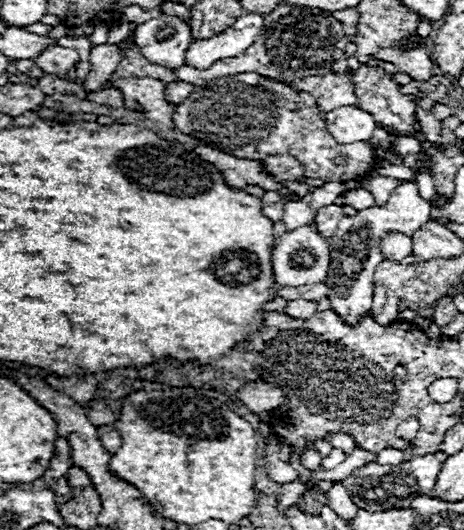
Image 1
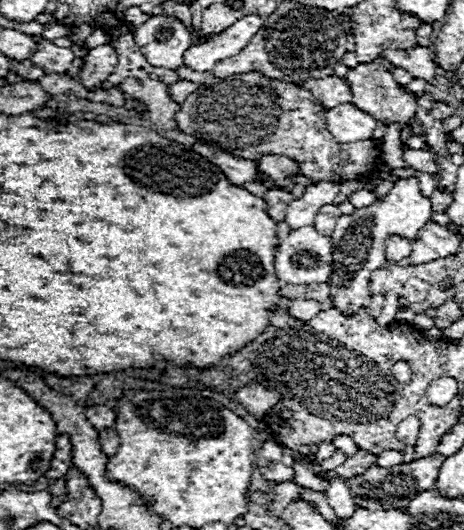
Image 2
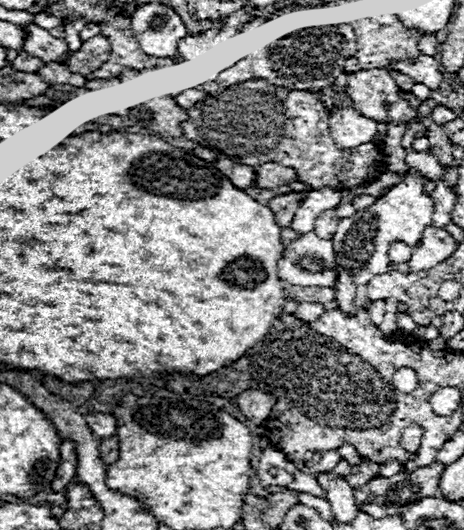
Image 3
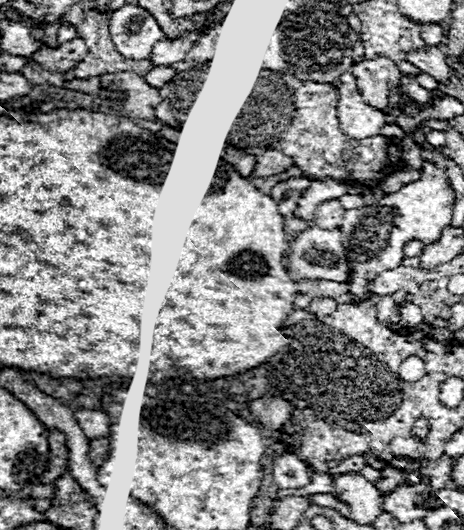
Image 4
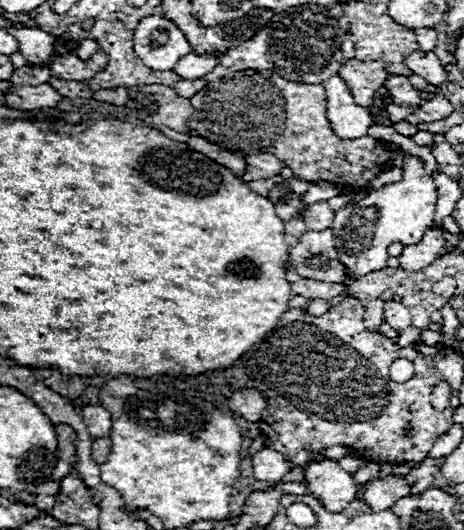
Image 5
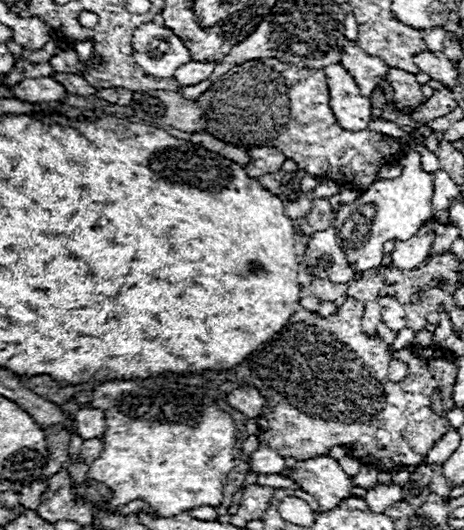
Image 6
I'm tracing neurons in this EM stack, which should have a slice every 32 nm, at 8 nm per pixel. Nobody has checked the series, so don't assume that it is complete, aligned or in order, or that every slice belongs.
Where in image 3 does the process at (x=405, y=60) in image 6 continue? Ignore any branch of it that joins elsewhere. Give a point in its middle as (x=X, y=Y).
(x=380, y=36)

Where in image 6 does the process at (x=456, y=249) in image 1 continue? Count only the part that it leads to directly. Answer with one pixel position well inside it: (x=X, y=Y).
(x=407, y=254)

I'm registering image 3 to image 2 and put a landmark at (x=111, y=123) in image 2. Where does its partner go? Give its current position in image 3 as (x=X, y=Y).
(x=115, y=133)

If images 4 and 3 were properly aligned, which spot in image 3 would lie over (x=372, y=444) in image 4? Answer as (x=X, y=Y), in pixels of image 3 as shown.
(x=349, y=440)

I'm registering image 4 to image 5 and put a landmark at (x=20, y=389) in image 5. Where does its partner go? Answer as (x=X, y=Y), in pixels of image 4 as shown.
(x=8, y=391)

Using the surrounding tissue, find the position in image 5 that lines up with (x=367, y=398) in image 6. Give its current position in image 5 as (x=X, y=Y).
(x=369, y=396)

